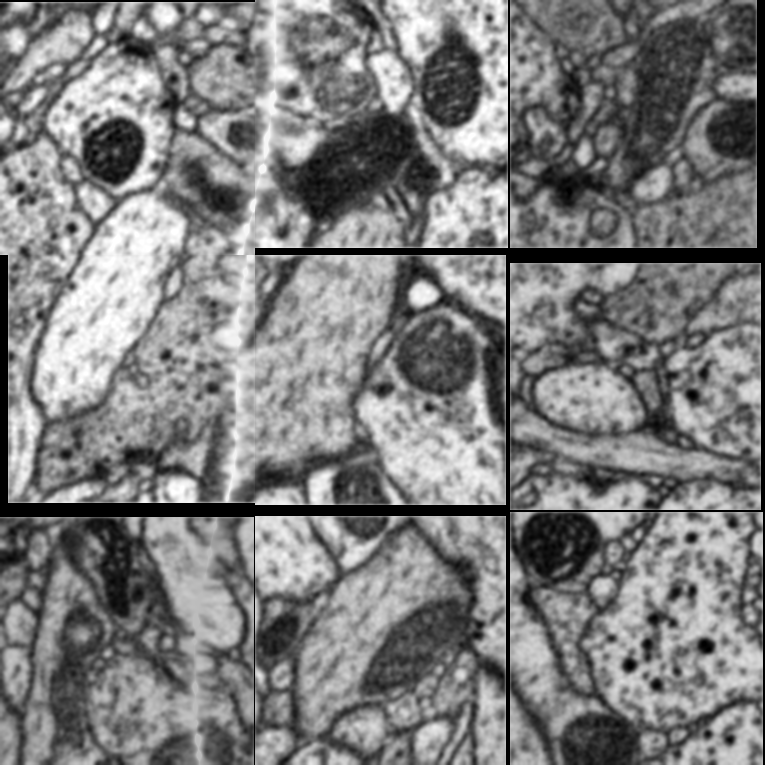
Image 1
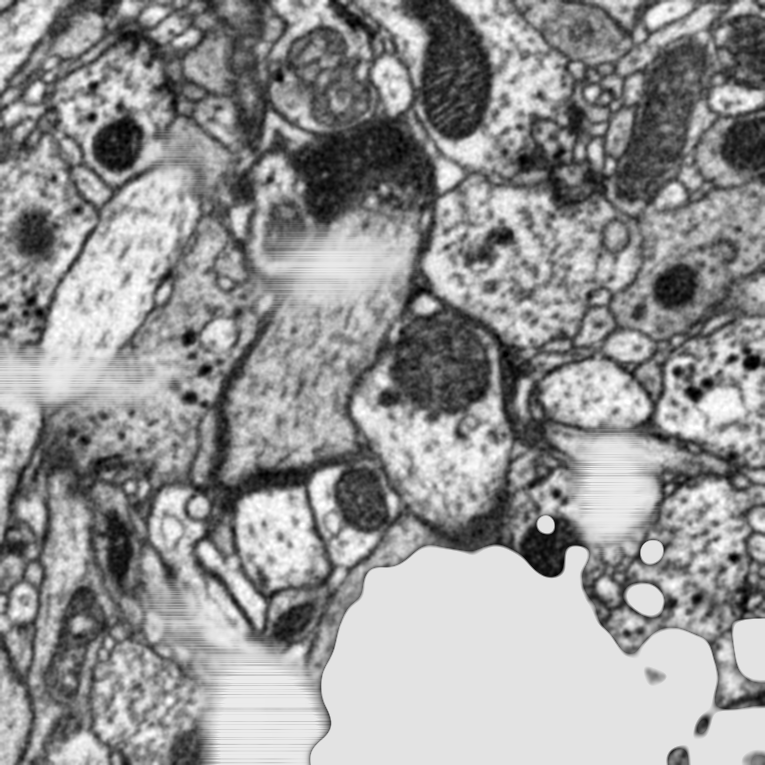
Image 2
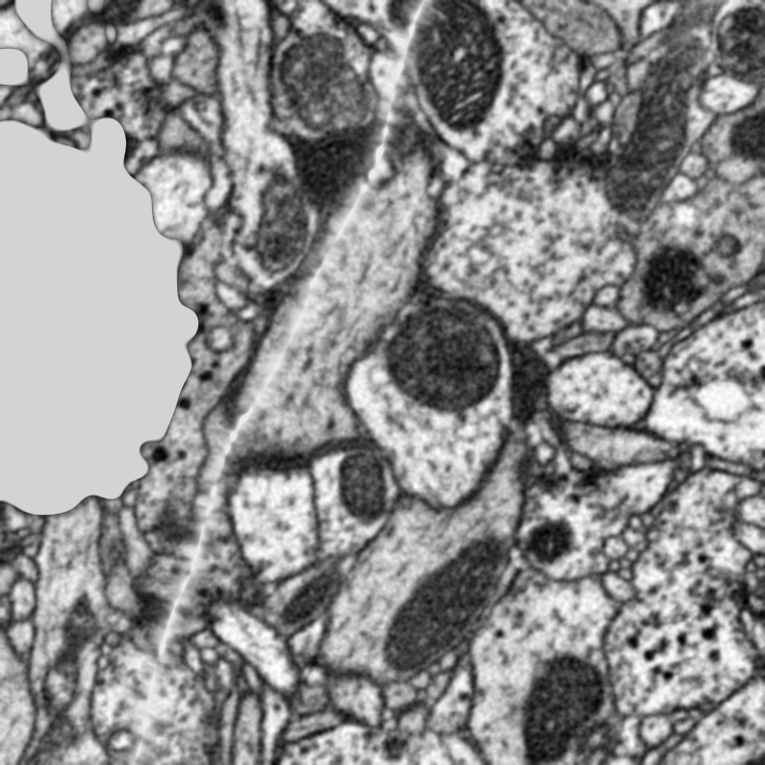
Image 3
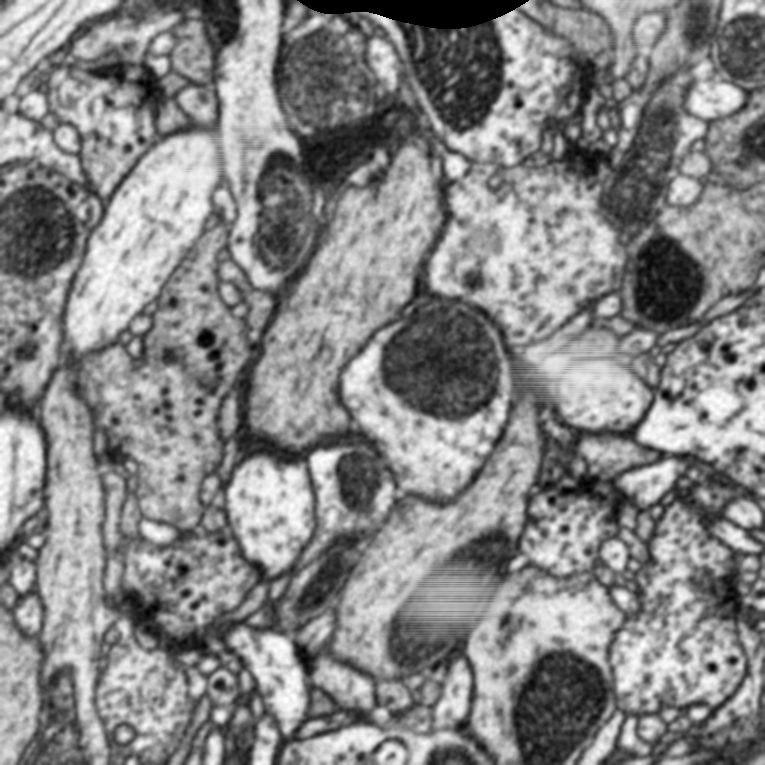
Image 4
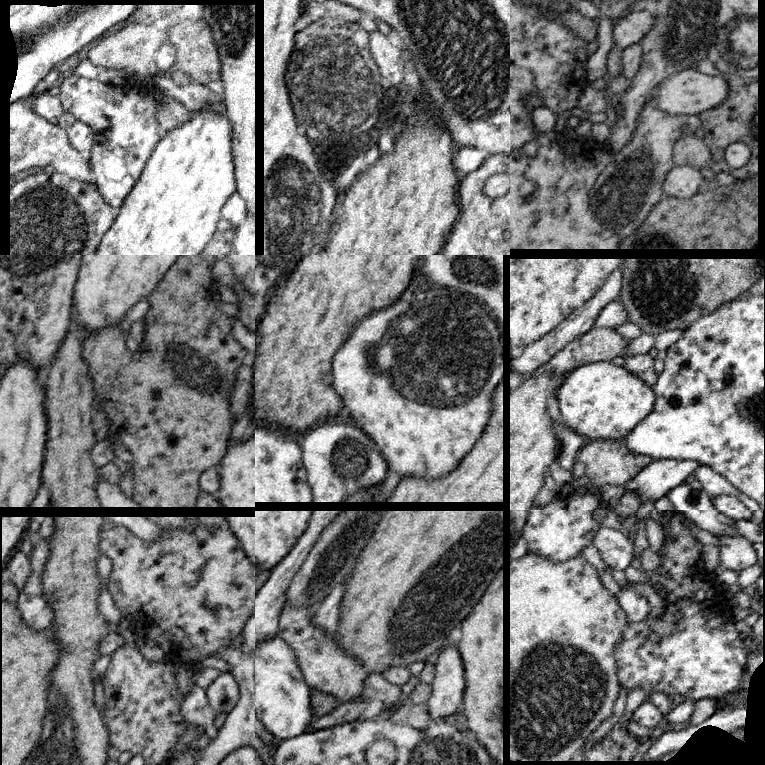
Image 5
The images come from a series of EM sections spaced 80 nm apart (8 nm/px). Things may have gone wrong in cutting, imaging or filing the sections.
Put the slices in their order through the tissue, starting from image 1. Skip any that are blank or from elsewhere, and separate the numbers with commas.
1, 2, 3, 4, 5

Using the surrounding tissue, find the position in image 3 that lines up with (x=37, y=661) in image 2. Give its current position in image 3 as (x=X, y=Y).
(x=35, y=667)

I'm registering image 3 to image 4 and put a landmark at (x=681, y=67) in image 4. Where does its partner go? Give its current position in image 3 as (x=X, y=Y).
(x=683, y=61)

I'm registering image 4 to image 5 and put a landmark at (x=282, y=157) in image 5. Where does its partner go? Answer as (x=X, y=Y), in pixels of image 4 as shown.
(x=274, y=157)

